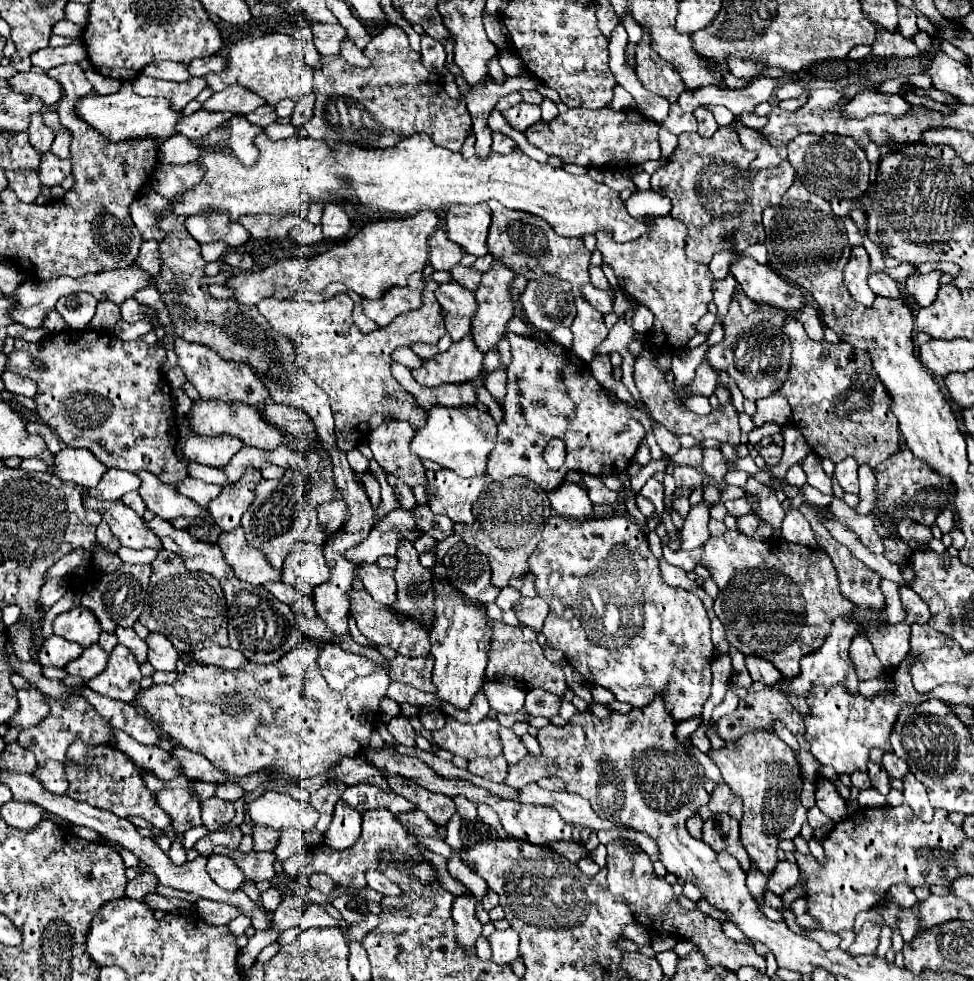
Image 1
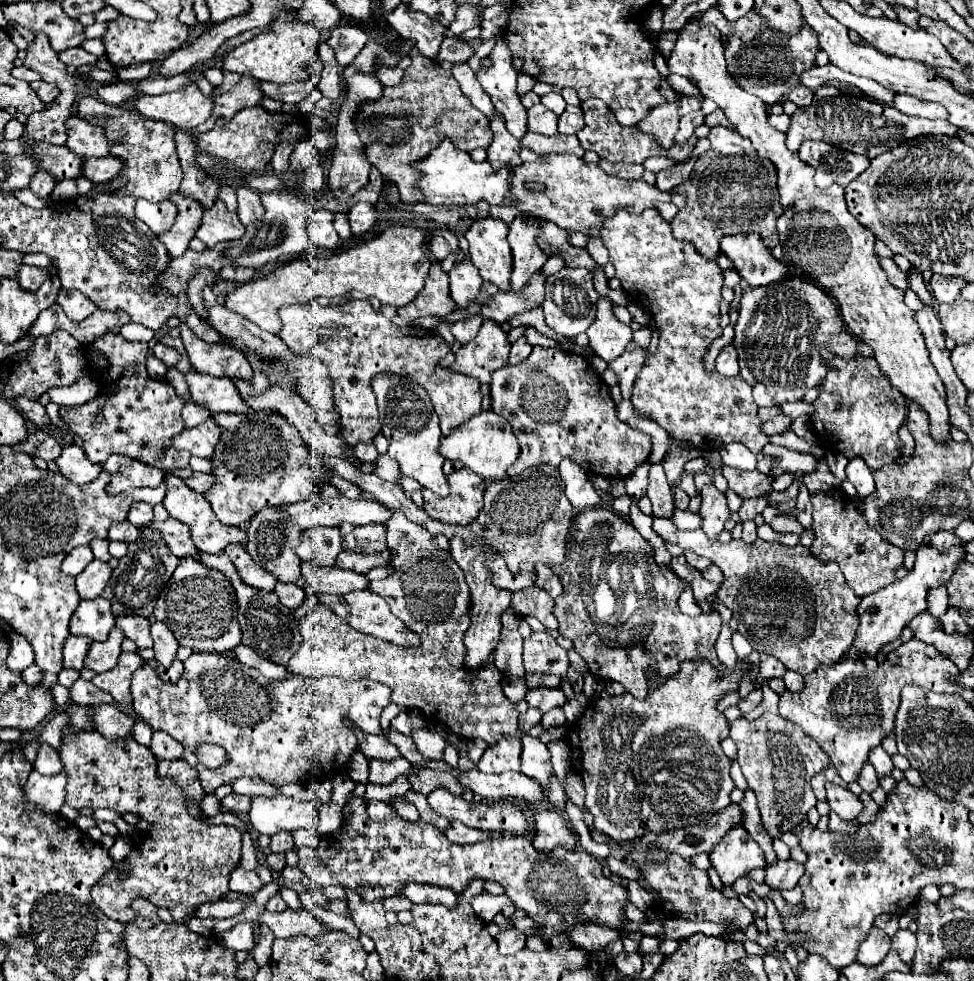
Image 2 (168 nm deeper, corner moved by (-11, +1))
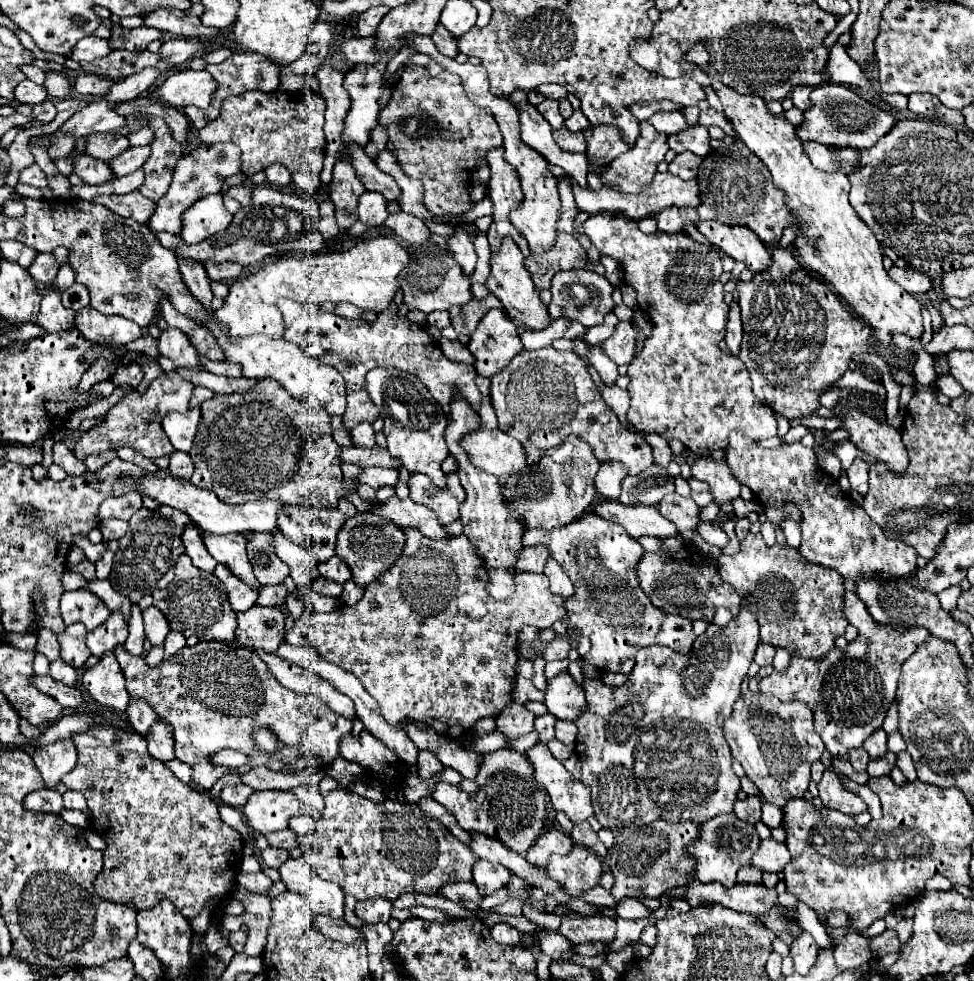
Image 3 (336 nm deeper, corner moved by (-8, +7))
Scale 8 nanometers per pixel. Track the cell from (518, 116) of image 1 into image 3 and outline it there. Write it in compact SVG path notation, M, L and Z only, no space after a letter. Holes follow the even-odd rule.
M546 99L546 101L540 103L536 109L538 109L540 115L552 125L552 129L562 129L562 127L564 127L564 119L562 119L562 115L560 115L560 111L558 111L558 101Z

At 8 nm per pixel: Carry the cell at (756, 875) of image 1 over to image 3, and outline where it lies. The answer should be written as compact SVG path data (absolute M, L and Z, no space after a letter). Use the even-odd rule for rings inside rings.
M748 797L746 801L736 801L734 805L734 813L744 819L746 823L754 825L756 821L760 821L760 797Z

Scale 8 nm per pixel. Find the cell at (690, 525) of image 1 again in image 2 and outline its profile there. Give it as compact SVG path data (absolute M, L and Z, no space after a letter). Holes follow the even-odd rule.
M705 485L701 491L701 529L705 531L711 543L717 541L719 533L723 531L725 521L729 519L729 507L725 495L715 489L715 485Z

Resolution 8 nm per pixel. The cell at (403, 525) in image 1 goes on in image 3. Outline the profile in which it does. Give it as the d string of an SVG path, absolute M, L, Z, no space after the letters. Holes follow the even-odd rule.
M336 555L330 561L320 563L318 569L320 569L320 575L324 579L340 583L340 585L344 585L350 579L350 575L352 575L352 573L348 573L348 565L344 565L344 561L340 561L340 557L336 557Z

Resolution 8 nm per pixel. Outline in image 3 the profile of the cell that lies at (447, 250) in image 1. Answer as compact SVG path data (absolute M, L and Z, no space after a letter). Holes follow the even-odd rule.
M398 211L398 213L388 215L386 225L388 225L398 237L402 237L404 241L408 241L408 243L412 243L412 245L422 245L424 241L430 239L430 231L428 231L428 227L424 225L424 221L418 219L418 217L412 217L412 215L404 213L404 211Z

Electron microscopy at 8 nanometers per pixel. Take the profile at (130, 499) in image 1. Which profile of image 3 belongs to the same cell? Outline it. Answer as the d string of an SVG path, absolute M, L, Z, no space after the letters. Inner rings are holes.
M126 493L120 497L106 499L98 511L98 515L100 515L98 523L102 523L102 519L112 519L112 517L128 521L140 507L142 507L142 497L136 497L136 493Z

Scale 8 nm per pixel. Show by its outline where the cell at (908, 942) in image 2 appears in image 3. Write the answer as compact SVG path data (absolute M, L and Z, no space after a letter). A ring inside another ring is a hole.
M886 929L884 933L880 933L880 935L876 935L876 937L870 937L870 951L872 951L872 955L876 955L876 957L894 953L894 951L898 951L898 949L900 949L900 941L898 941L896 931L892 931L892 929Z

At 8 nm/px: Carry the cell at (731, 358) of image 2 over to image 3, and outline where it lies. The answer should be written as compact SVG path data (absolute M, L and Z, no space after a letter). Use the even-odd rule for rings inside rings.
M736 301L730 303L730 315L726 323L726 345L732 355L738 355L742 341L742 321L740 321L740 307Z

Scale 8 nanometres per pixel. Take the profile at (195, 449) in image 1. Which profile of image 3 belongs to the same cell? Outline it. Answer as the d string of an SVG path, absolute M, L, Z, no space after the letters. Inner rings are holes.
M194 407L188 413L170 411L164 415L162 429L176 451L184 451L184 453L190 451L198 429L198 421L200 421L200 407Z

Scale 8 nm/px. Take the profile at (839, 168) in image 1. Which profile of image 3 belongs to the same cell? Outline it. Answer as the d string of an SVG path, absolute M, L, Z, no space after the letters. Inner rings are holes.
M804 141L804 151L810 157L812 165L820 171L844 171L846 175L852 173L858 159L858 151L852 147L830 151L828 145L818 141Z

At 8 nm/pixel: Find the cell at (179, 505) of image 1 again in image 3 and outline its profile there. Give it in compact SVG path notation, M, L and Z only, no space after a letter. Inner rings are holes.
M204 533L204 543L210 551L210 555L226 565L232 575L236 575L242 583L250 585L252 589L260 591L260 583L256 581L252 573L252 565L246 557L246 539L238 533L226 533L220 537L212 537L212 533Z

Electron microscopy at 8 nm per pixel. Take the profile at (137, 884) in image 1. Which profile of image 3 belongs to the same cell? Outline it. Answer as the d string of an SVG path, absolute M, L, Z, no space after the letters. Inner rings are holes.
M106 727L74 735L72 741L76 741L78 763L62 777L62 783L86 797L88 811L92 813L90 827L106 841L102 851L104 869L94 881L96 893L108 901L124 905L134 903L138 911L152 909L158 901L168 899L186 919L196 917L204 907L214 910L214 919L222 917L224 903L234 893L236 877L240 873L244 839L236 829L222 823L214 799L208 793L184 785L162 761L152 759L144 745L144 737L138 733Z

